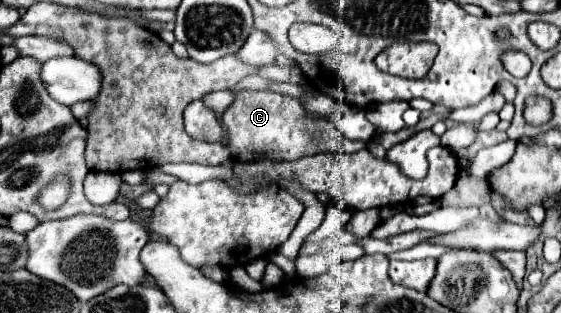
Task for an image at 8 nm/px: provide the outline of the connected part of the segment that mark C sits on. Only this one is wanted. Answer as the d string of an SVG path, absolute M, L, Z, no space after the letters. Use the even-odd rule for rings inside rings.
M242 90L236 94L234 104L222 114L222 126L228 132L228 150L234 160L254 162L254 160L298 160L318 152L356 152L364 148L364 142L350 142L342 132L330 122L330 118L320 118L306 114L300 100L276 92L252 92ZM314 130L322 132L322 142L314 140Z

